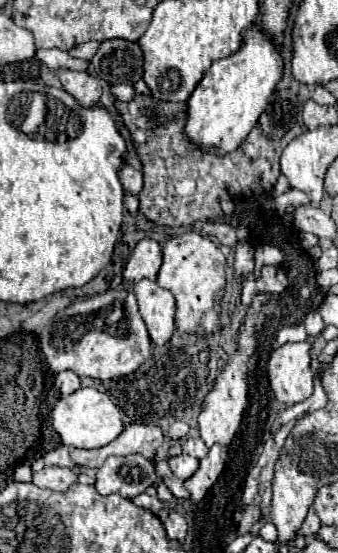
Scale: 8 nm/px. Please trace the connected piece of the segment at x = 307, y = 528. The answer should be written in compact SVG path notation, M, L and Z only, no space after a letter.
M308 511L308 515L306 515L302 527L298 529L298 535L302 535L302 537L310 537L310 535L316 535L318 529L320 529L320 519L316 517L314 511Z

